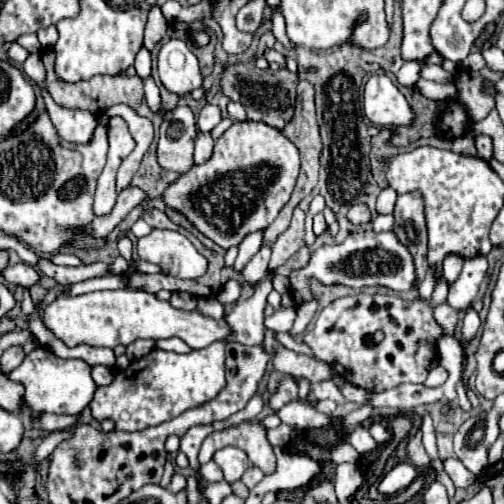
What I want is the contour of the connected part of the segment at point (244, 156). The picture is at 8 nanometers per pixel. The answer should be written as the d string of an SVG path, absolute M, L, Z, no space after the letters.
M234 122L214 144L210 160L204 164L194 164L188 172L178 174L178 178L162 192L162 200L168 208L182 212L186 220L198 228L206 238L214 240L222 248L238 246L248 234L264 230L278 216L280 208L290 200L296 178L300 170L298 148L280 132L264 130L258 122Z

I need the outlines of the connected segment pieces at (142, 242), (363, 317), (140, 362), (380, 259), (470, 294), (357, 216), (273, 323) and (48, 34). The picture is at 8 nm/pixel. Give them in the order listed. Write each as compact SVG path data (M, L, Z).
M152 230L138 240L140 260L158 265L162 272L180 279L203 276L208 262L186 236L172 230Z
M358 294L328 304L320 312L314 328L304 336L304 342L314 350L316 358L328 362L346 382L370 392L384 392L404 382L422 384L428 372L438 364L436 350L430 346L430 340L440 340L440 336L442 328L436 324L432 308L426 302L422 300L404 302L388 294L374 294L374 296Z
M214 342L200 350L190 350L188 354L150 350L146 356L132 360L124 370L126 378L114 378L108 386L98 386L90 402L92 416L102 420L112 420L116 430L136 432L148 426L158 426L186 412L188 408L202 406L206 400L218 396L224 388L224 342Z
M356 230L346 236L340 244L324 244L316 248L308 262L292 270L290 274L290 294L296 304L304 304L312 300L310 278L316 278L320 284L332 286L348 286L348 288L364 288L364 286L384 286L396 292L414 288L414 262L404 244L400 244L394 232L374 232L374 230Z
M474 256L464 260L464 268L454 284L450 284L448 290L448 304L456 310L468 310L474 302L474 298L480 292L482 282L486 280L488 272L488 260L486 256Z
M354 204L350 210L348 210L348 220L352 222L352 224L368 224L370 220L372 220L372 214L370 214L370 210L368 210L368 206L366 204Z
M282 308L278 312L274 312L270 318L266 318L266 328L274 330L274 332L290 332L292 324L296 318L296 310L294 308Z
M48 26L48 28L42 28L38 30L38 40L40 40L40 46L46 50L46 48L52 48L58 40L58 30L56 26Z

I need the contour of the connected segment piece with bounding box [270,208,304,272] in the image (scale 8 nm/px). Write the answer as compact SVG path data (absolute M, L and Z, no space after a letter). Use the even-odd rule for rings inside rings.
M296 208L294 216L292 216L292 224L288 226L288 230L282 232L280 238L272 244L270 270L274 272L302 246L304 246L304 212L300 208Z

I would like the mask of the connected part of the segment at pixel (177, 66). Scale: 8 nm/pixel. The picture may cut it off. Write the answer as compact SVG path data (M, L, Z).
M168 40L158 52L158 74L168 92L184 96L202 86L202 74L196 64L186 64L184 54L180 58L170 58L170 44L184 44L182 40Z

